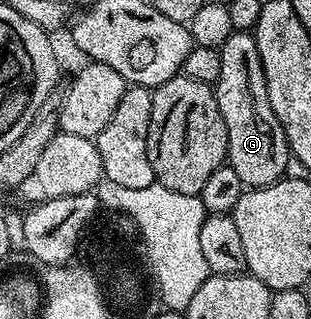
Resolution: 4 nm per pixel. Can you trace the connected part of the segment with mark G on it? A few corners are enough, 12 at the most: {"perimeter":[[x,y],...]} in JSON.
{"perimeter":[[235,30],[213,84],[226,158],[247,188],[287,175],[253,35]]}

